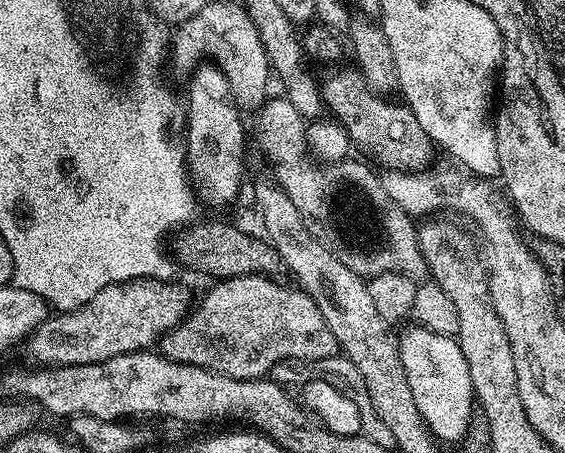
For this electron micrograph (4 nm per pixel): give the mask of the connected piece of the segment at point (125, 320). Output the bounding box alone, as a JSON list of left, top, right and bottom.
[25,281,191,368]

